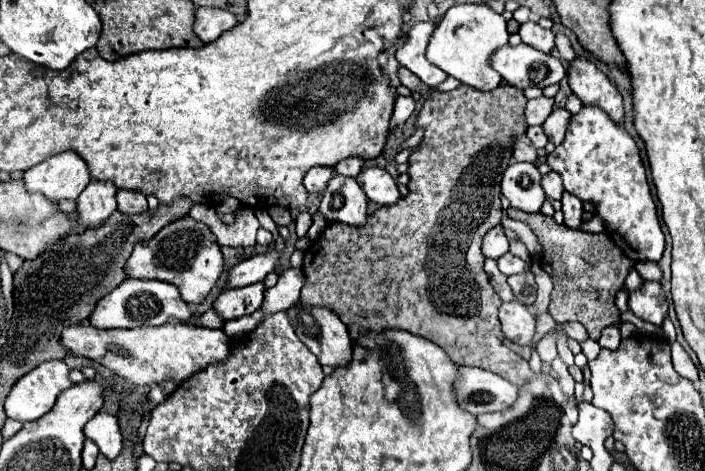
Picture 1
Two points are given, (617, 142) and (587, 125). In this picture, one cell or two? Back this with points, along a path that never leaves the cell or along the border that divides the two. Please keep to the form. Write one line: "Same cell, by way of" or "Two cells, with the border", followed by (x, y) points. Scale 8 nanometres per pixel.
Same cell, by way of (616, 134), (589, 138)

